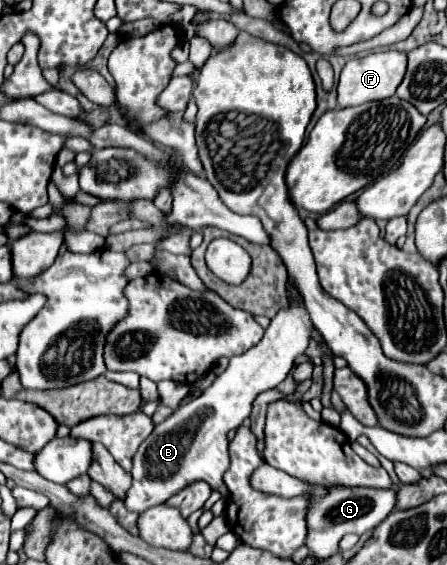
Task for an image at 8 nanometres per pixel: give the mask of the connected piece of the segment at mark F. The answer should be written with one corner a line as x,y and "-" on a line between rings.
386,50
386,52
374,52
364,58
352,58
344,64
338,86
336,86
336,102
340,108
346,106
360,106
362,102
372,102
372,100
382,100
388,98
396,92
396,86
402,82
402,76
406,72
406,54
396,52
396,50

